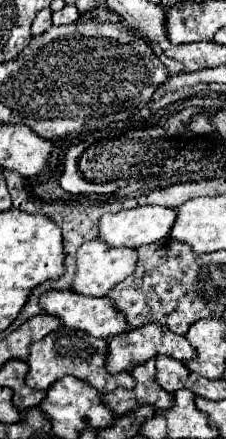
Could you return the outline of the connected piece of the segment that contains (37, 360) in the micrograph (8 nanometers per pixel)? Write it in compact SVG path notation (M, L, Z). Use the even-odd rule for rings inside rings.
M60 326L58 330L50 332L38 342L30 344L30 354L28 354L28 374L26 374L26 384L36 390L48 390L50 384L54 384L62 376L76 376L88 384L92 384L100 392L110 392L118 386L132 388L134 380L130 378L128 372L120 374L108 374L104 368L106 362L106 340L94 338L82 330L72 330L66 326Z

